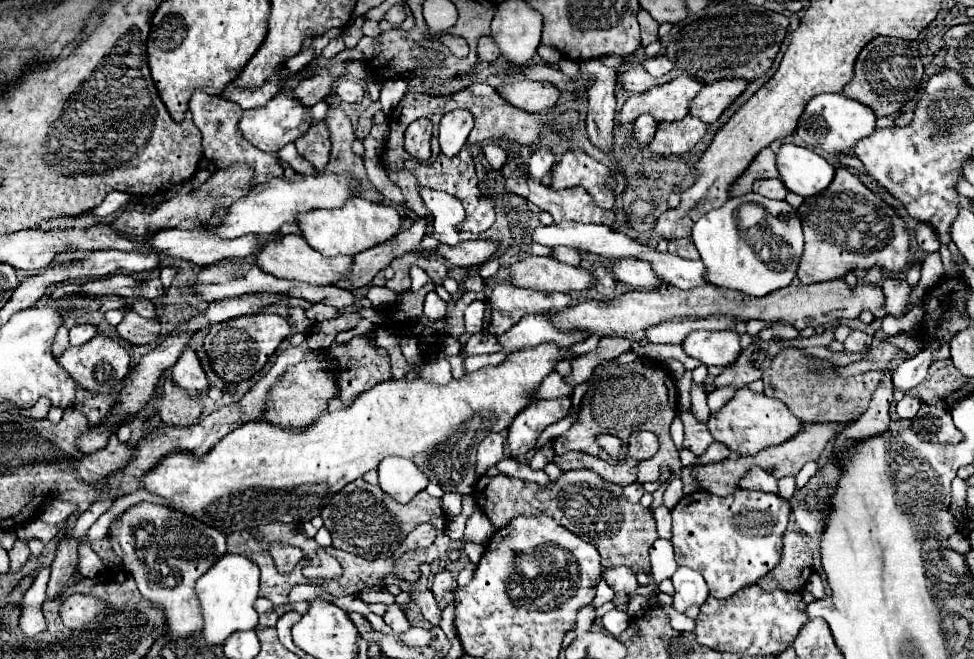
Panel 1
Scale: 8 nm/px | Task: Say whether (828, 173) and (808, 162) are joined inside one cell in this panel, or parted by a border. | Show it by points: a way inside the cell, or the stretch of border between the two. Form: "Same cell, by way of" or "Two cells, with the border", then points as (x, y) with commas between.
Same cell, by way of (818, 171)

